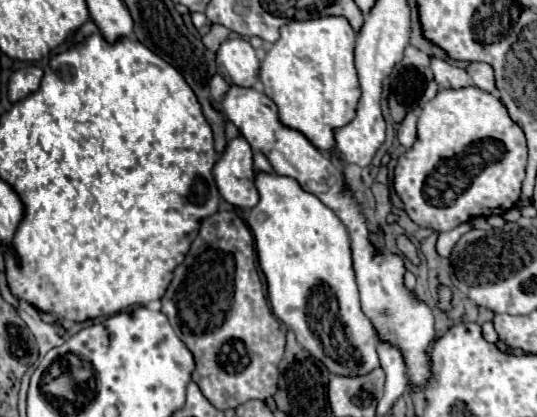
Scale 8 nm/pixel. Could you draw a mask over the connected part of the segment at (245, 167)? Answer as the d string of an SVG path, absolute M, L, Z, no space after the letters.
M236 137L228 143L226 151L214 165L214 181L220 195L230 205L248 211L258 203L258 191L254 187L252 149L246 139Z

